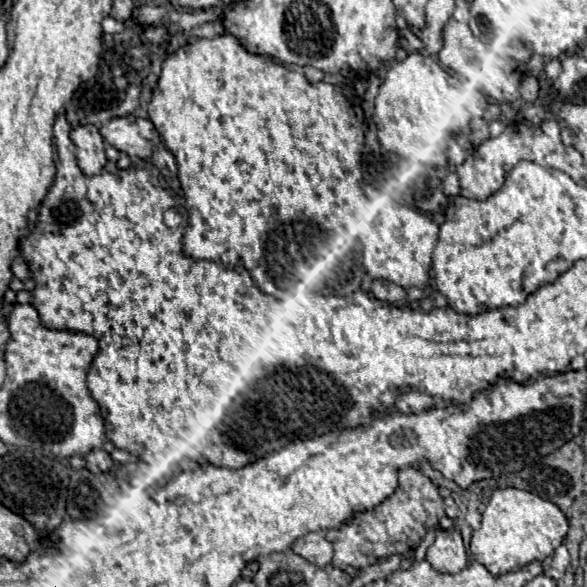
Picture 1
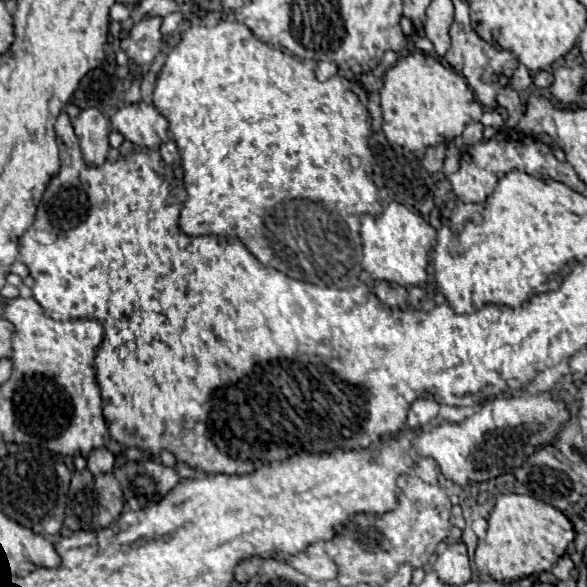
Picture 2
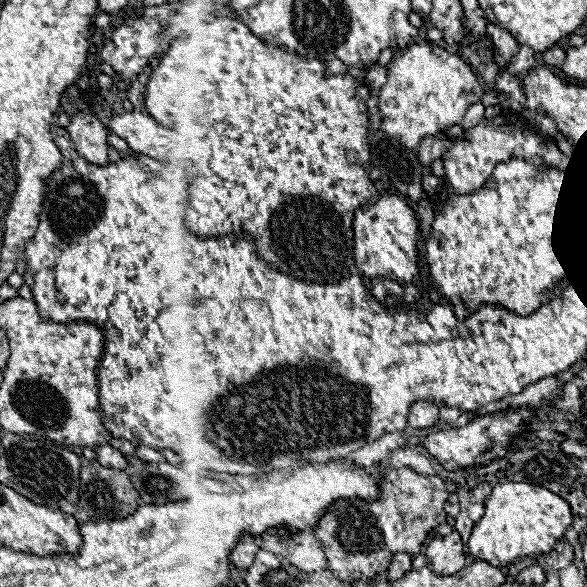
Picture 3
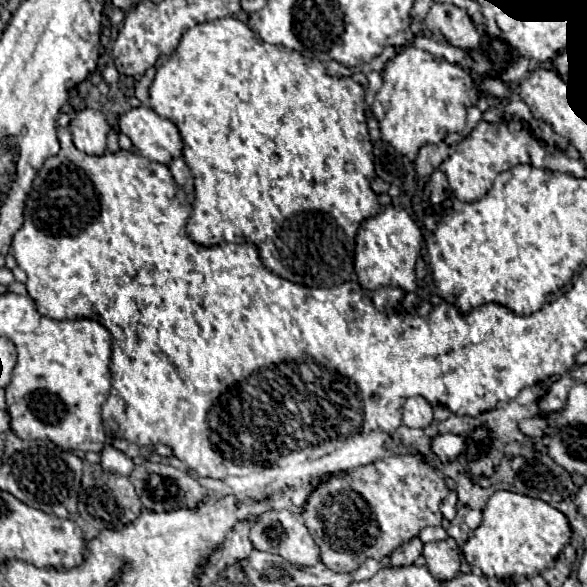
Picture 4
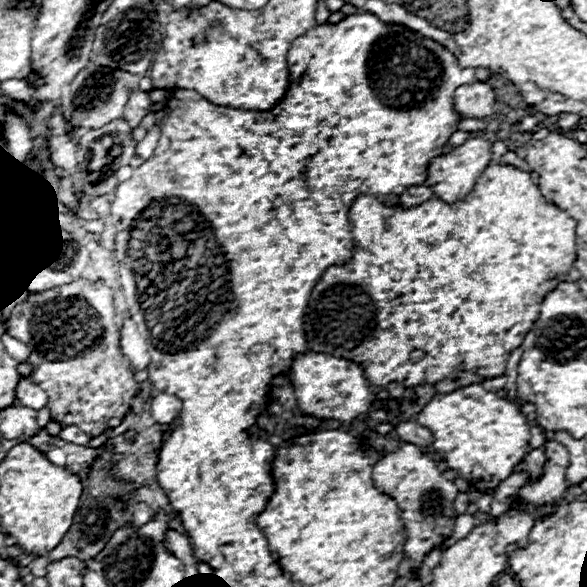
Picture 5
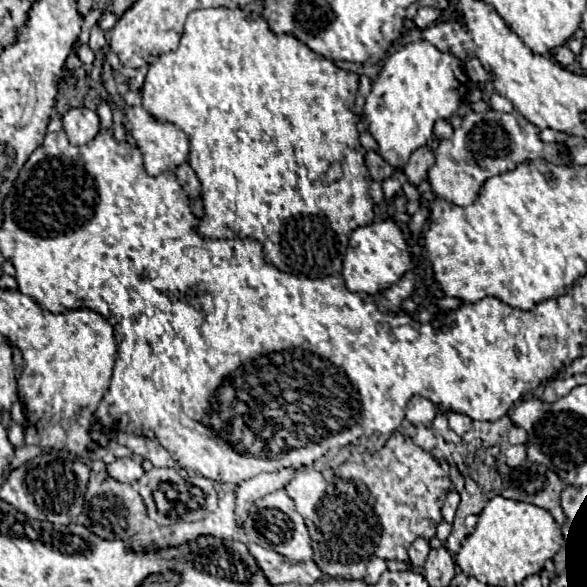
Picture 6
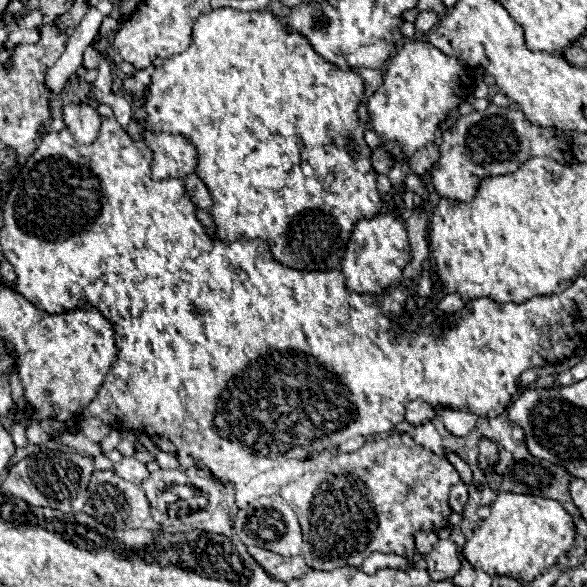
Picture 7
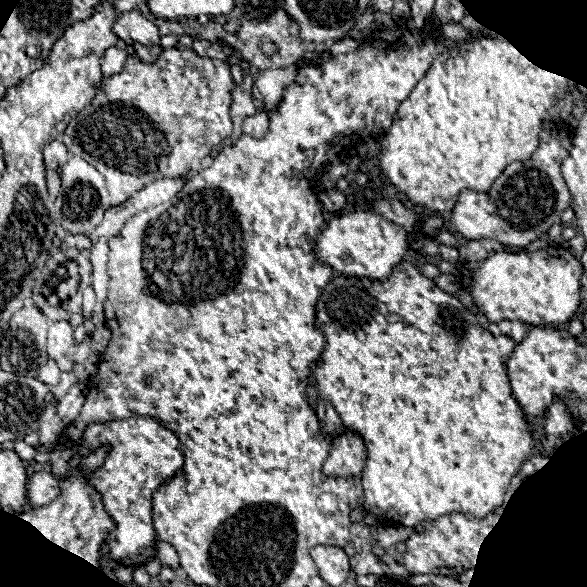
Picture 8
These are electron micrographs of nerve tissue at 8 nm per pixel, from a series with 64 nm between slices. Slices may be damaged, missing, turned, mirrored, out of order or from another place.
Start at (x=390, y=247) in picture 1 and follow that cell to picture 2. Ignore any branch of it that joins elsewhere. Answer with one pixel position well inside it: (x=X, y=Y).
(x=396, y=248)

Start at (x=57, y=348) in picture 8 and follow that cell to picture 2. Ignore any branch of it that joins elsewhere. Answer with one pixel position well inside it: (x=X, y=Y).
(x=99, y=461)

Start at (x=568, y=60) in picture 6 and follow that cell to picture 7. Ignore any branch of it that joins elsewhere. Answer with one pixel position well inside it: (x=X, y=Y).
(x=573, y=54)

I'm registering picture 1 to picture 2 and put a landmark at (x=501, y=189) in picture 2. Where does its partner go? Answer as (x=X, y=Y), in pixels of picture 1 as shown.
(x=507, y=181)

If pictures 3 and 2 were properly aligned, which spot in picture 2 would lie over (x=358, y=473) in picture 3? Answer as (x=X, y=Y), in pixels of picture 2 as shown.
(x=364, y=476)

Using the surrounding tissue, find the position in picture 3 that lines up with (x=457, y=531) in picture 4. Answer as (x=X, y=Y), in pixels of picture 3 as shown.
(x=461, y=525)

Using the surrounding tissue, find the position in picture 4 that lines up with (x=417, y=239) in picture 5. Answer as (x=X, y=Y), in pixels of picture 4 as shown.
(x=230, y=174)

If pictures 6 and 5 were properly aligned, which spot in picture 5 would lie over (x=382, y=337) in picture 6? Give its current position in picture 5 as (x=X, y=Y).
(x=239, y=378)

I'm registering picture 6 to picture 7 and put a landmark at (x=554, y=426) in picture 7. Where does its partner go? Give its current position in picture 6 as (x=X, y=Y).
(x=552, y=431)

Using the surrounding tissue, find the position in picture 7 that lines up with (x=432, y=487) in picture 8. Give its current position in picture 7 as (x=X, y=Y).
(x=198, y=71)

